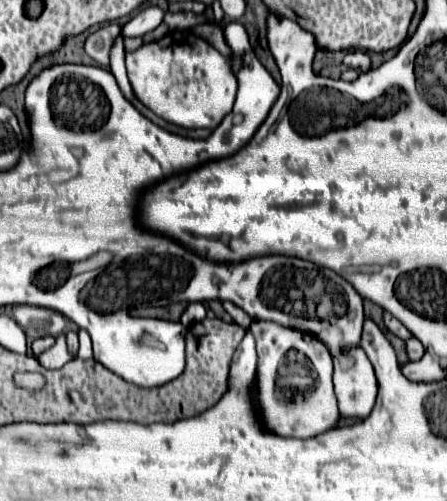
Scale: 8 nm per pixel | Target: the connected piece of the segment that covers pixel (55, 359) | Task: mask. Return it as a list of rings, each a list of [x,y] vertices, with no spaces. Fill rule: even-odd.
[[[62,334],[56,338],[56,344],[46,350],[46,354],[38,356],[38,360],[42,362],[42,366],[50,368],[50,370],[56,370],[56,368],[62,368],[66,362],[74,360],[75,356],[68,352],[68,346],[66,346],[66,336]]]

